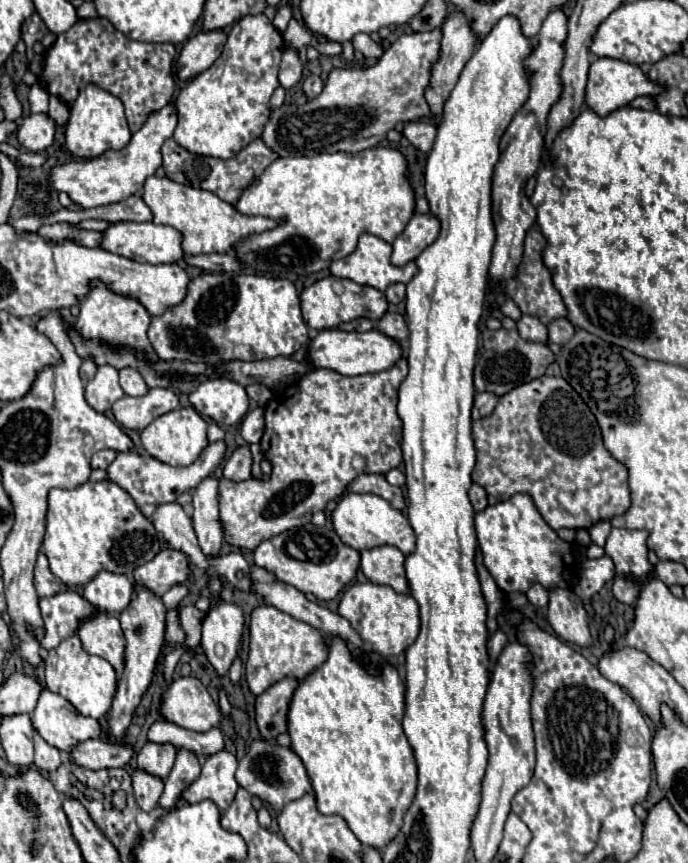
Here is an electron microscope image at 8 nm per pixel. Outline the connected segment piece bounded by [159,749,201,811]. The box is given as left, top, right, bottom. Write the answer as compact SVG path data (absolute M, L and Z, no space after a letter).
M179 749L175 765L165 781L165 791L159 799L159 807L163 811L173 809L175 803L181 799L183 789L187 789L187 785L191 785L199 777L199 773L201 773L201 765L199 765L195 753L191 753L187 749Z

